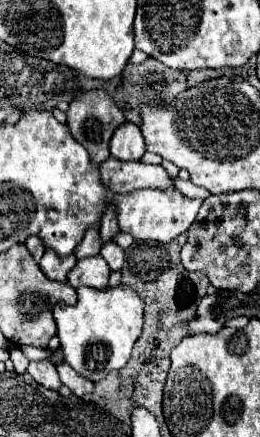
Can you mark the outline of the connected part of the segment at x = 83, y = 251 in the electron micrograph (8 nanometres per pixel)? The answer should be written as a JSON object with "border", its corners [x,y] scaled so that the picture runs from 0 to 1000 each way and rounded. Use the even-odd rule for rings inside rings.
{"border":[[[365,510],[365,519],[342,519],[319,542],[327,542],[319,556],[312,556],[304,565],[288,565],[288,574],[281,574],[281,584],[288,584],[296,593],[373,584],[381,570],[388,570],[388,561],[396,561],[396,551],[381,547],[381,510]]]}

